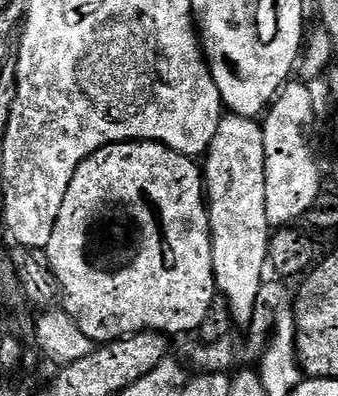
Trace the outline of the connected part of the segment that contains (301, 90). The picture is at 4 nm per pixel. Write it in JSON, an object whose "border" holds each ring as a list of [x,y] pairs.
{"border":[[[284,83],[279,89],[279,95],[271,101],[261,120],[265,138],[265,214],[272,226],[291,226],[302,221],[321,194],[319,168],[315,165],[315,152],[311,149],[311,136],[307,133],[307,127],[315,120],[315,100],[306,83],[291,83]]]}

